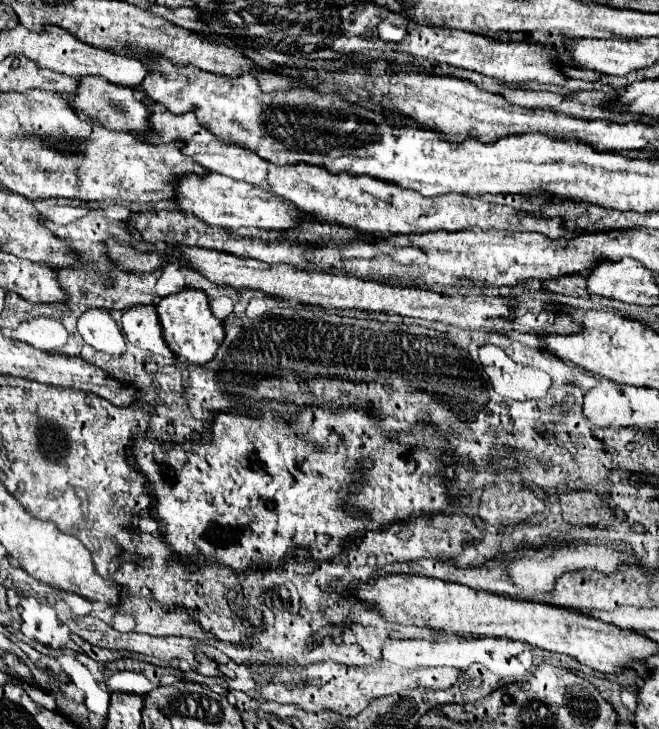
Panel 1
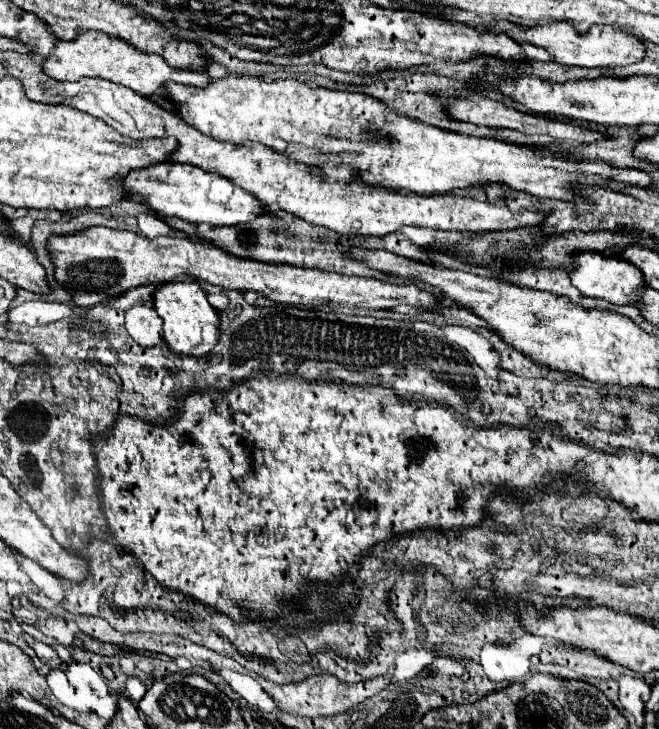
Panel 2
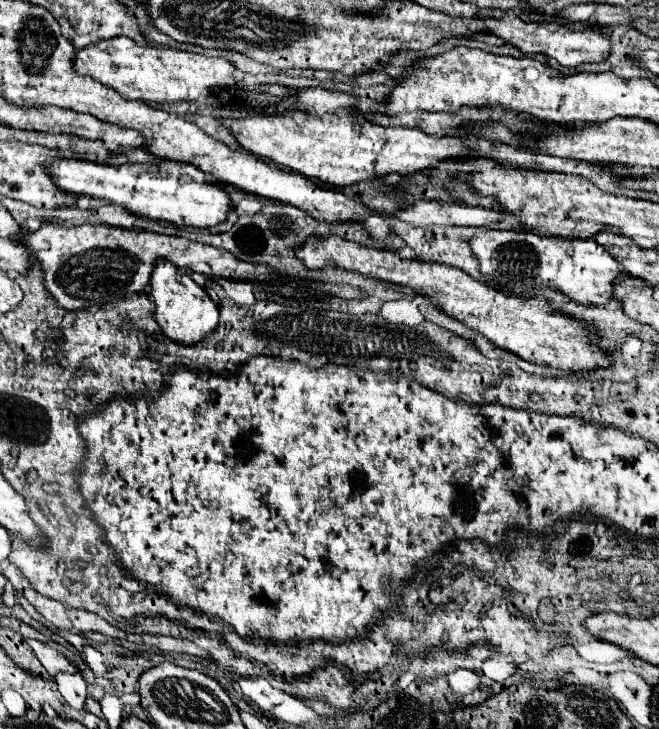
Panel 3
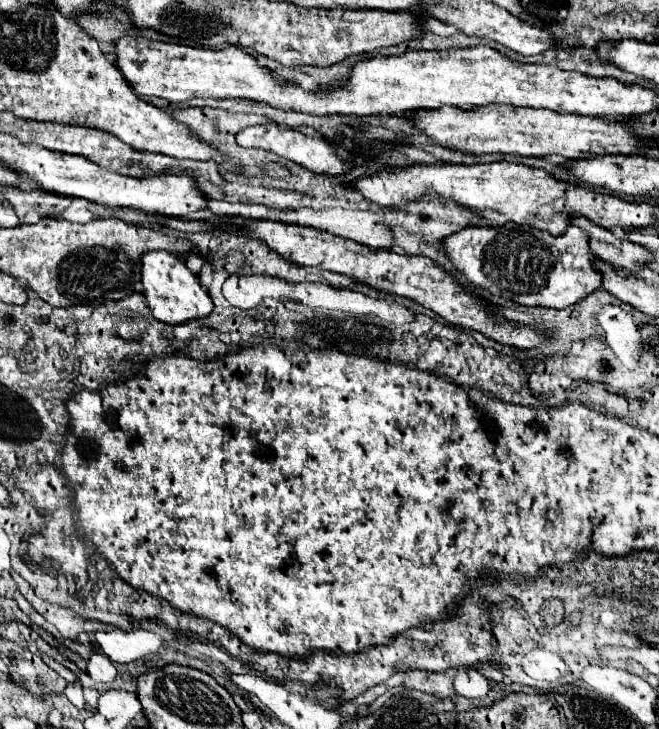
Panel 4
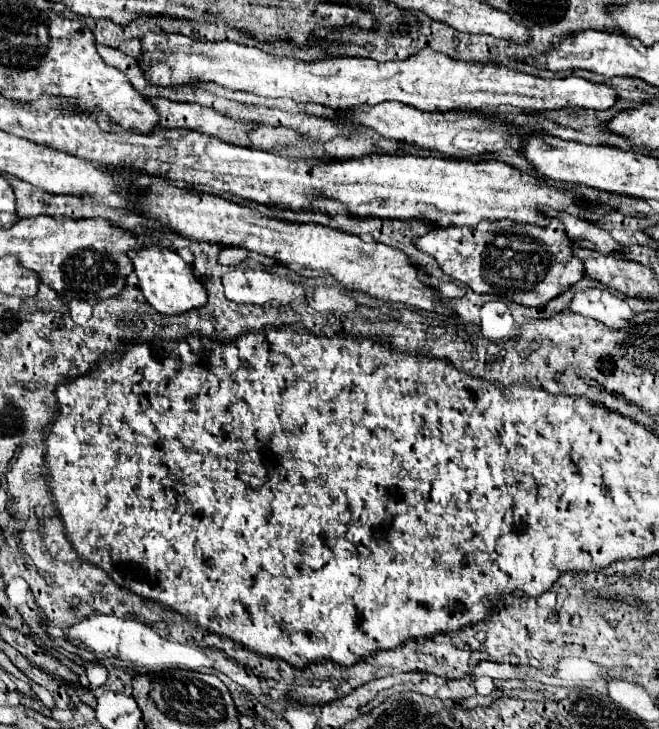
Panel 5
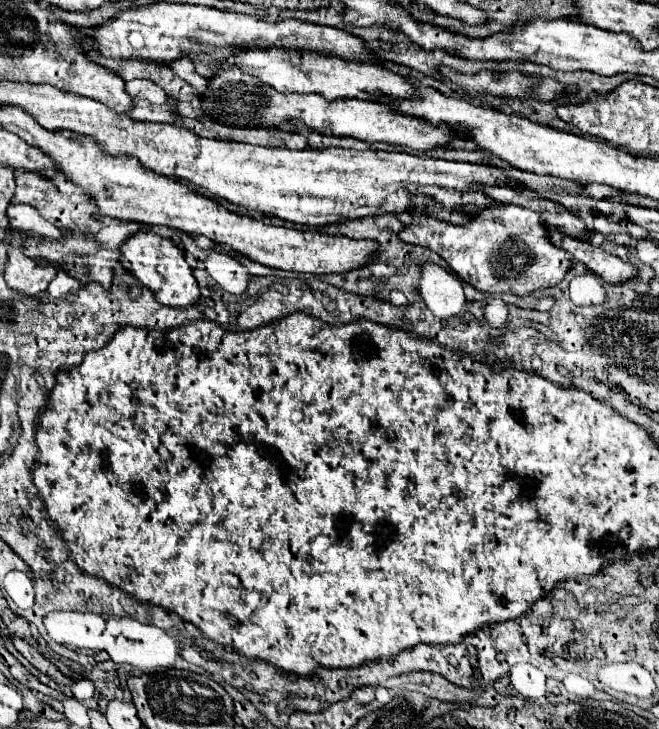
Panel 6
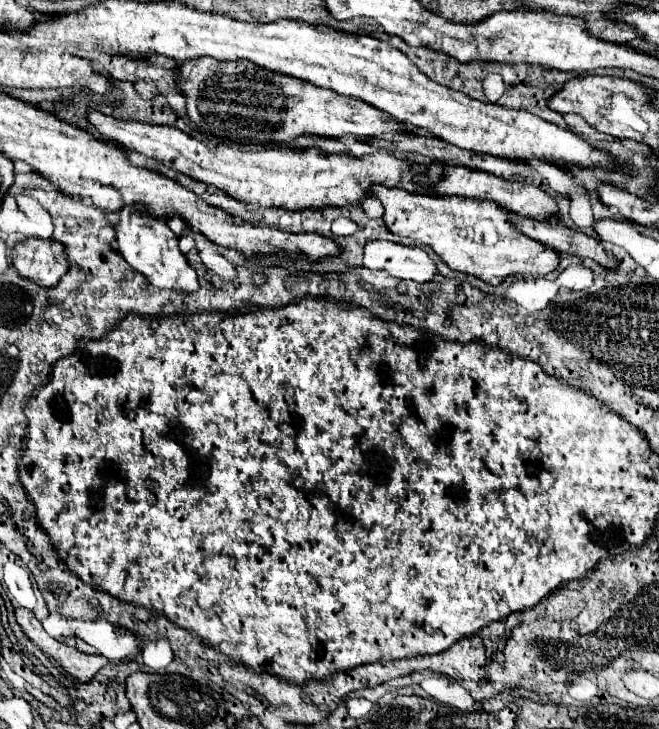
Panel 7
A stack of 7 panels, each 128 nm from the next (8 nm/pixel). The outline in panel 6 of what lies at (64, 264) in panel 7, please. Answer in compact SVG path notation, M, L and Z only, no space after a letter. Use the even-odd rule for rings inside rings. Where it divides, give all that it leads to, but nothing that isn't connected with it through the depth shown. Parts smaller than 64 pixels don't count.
M20 246L8 248L4 278L10 288L16 288L24 294L40 294L48 288L48 284L56 274L58 274L58 268L54 264L26 256L24 248Z

